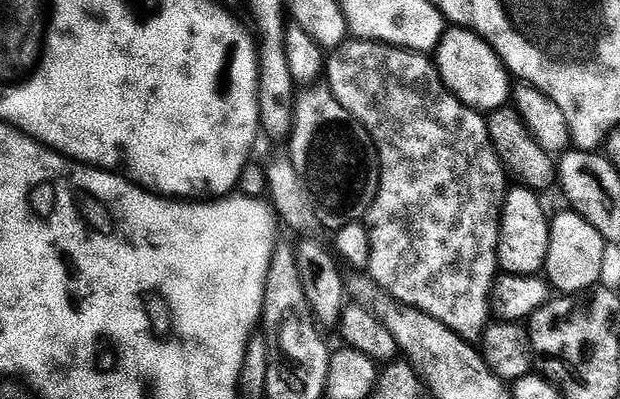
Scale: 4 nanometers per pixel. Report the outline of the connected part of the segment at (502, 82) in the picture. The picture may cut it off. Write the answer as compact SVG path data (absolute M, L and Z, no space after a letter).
M449 27L436 48L434 63L448 91L453 92L467 108L474 108L481 114L491 114L509 103L508 69L499 54L469 28Z

